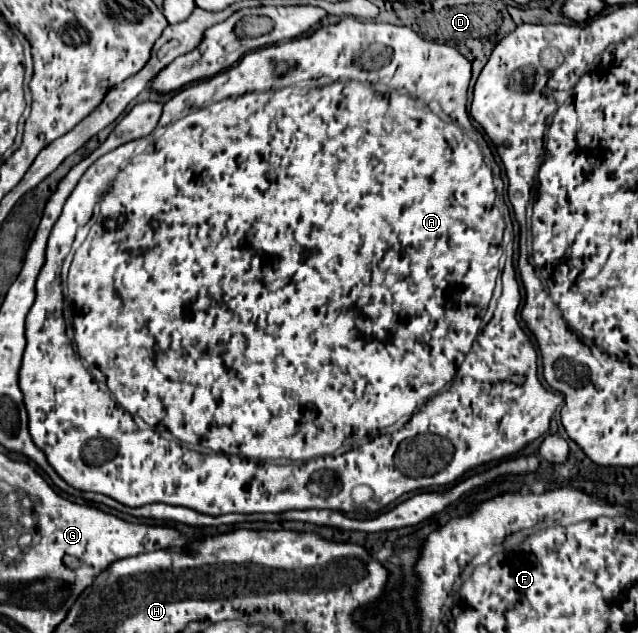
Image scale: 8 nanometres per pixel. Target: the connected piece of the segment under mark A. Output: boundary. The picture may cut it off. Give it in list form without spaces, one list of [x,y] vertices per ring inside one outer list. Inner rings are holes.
[[[345,17],[345,19],[341,19],[341,21],[339,21],[339,23],[337,23],[337,25],[327,25],[327,27],[321,27],[321,29],[317,29],[317,31],[315,31],[315,33],[313,33],[313,35],[309,35],[309,37],[301,37],[301,39],[293,39],[293,41],[285,41],[285,43],[275,43],[275,45],[269,45],[269,47],[261,47],[261,49],[257,49],[257,51],[249,51],[249,53],[247,53],[247,55],[245,55],[245,57],[243,57],[243,59],[239,59],[239,61],[237,61],[237,63],[235,63],[235,65],[233,65],[233,67],[229,67],[229,69],[227,69],[227,71],[221,71],[221,73],[217,73],[217,75],[215,75],[215,77],[211,77],[211,79],[205,79],[205,81],[199,81],[199,83],[195,83],[195,85],[191,85],[191,86],[187,86],[187,87],[185,87],[185,88],[183,88],[183,89],[182,89],[182,90],[180,90],[180,92],[179,92],[179,93],[178,93],[178,92],[177,92],[177,93],[176,93],[176,94],[175,94],[175,95],[174,95],[174,96],[173,96],[173,97],[172,97],[172,98],[171,98],[171,99],[170,99],[170,100],[169,100],[169,101],[167,101],[167,102],[166,102],[166,103],[165,103],[165,104],[164,104],[164,107],[163,107],[163,111],[162,111],[162,115],[161,115],[161,117],[160,117],[160,120],[159,120],[159,123],[158,123],[158,124],[157,124],[157,127],[156,127],[156,128],[155,128],[155,129],[154,129],[154,130],[153,130],[153,133],[151,133],[151,134],[149,134],[149,137],[142,137],[142,138],[139,138],[139,139],[136,139],[136,140],[135,140],[135,141],[130,141],[130,142],[129,142],[129,143],[125,143],[125,145],[121,145],[121,147],[117,147],[117,149],[115,149],[115,151],[111,151],[111,153],[107,153],[107,155],[103,155],[103,157],[99,157],[99,159],[97,159],[97,161],[95,161],[95,163],[93,163],[93,165],[91,165],[91,167],[89,167],[89,169],[87,169],[87,171],[85,171],[85,175],[83,175],[83,177],[81,177],[81,181],[79,181],[79,183],[77,183],[77,187],[75,187],[75,189],[73,189],[73,193],[71,193],[71,195],[69,195],[69,199],[67,199],[67,203],[65,203],[65,207],[63,207],[63,213],[61,213],[61,217],[59,217],[59,221],[57,221],[57,223],[55,223],[55,227],[53,227],[53,231],[51,231],[51,237],[49,237],[49,243],[47,243],[47,261],[45,261],[45,265],[43,265],[43,269],[41,269],[41,273],[39,273],[39,279],[37,279],[37,299],[35,299],[35,303],[33,303],[33,309],[31,309],[31,311],[29,311],[29,317],[27,317],[27,323],[25,323],[25,337],[27,337],[27,349],[25,349],[25,355],[23,355],[23,365],[21,365],[21,371],[19,371],[19,385],[21,385],[21,391],[23,391],[23,395],[25,395],[25,407],[27,407],[27,413],[29,413],[29,433],[31,433],[31,437],[33,437],[33,441],[37,441],[37,447],[39,447],[39,449],[41,449],[41,451],[43,451],[43,453],[45,453],[45,455],[47,455],[47,457],[49,457],[49,461],[51,461],[51,465],[53,465],[53,469],[57,469],[57,473],[61,473],[61,477],[65,477],[65,481],[67,481],[67,483],[69,483],[69,485],[71,485],[71,487],[75,487],[75,489],[79,489],[79,491],[93,491],[93,493],[103,493],[103,495],[109,495],[109,497],[113,497],[113,499],[117,499],[117,501],[119,501],[119,503],[123,503],[123,505],[127,505],[127,507],[143,507],[143,505],[149,505],[149,503],[167,503],[167,505],[183,505],[183,507],[189,507],[189,509],[195,509],[195,511],[199,511],[199,513],[205,513],[205,515],[225,515],[225,513],[285,513],[285,511],[293,511],[293,509],[313,509],[313,507],[317,507],[317,509],[337,509],[337,511],[343,511],[343,513],[351,513],[351,511],[359,511],[359,509],[361,509],[361,507],[355,507],[355,505],[353,505],[353,501],[351,501],[351,489],[353,489],[353,487],[357,487],[357,485],[367,485],[367,487],[371,487],[371,489],[373,489],[373,497],[371,497],[371,499],[369,499],[369,501],[367,501],[367,503],[365,503],[365,505],[363,505],[363,507],[365,507],[365,509],[367,509],[367,511],[371,511],[371,513],[377,513],[377,511],[381,511],[381,509],[385,509],[385,507],[387,507],[387,505],[389,505],[389,503],[393,503],[393,501],[395,501],[395,499],[397,499],[397,497],[401,497],[401,495],[405,495],[405,493],[411,493],[411,491],[417,491],[417,489],[427,489],[427,487],[433,487],[433,485],[447,485],[447,483],[453,483],[453,481],[455,481],[455,479],[459,479],[459,477],[461,477],[461,475],[463,475],[463,473],[465,473],[465,471],[469,471],[469,469],[473,469],[473,467],[479,467],[479,465],[483,465],[483,463],[489,463],[489,461],[495,461],[495,459],[505,459],[505,457],[509,457],[509,455],[515,455],[515,453],[517,453],[517,451],[519,451],[519,449],[523,449],[523,447],[525,447],[525,445],[527,445],[527,443],[531,443],[531,441],[533,441],[533,439],[537,439],[537,437],[541,437],[541,435],[545,435],[545,433],[547,433],[547,429],[549,429],[549,421],[551,421],[551,415],[553,415],[553,411],[555,411],[555,409],[557,409],[557,407],[559,407],[559,405],[561,405],[561,403],[563,403],[563,397],[561,397],[561,394],[560,394],[560,393],[558,393],[558,392],[554,392],[554,391],[551,391],[551,390],[549,390],[549,389],[547,389],[547,388],[545,388],[545,387],[544,387],[544,386],[543,386],[543,385],[541,385],[541,382],[540,382],[540,381],[539,381],[539,379],[537,379],[537,378],[538,378],[538,375],[537,375],[537,351],[535,351],[535,347],[533,347],[533,343],[531,343],[531,337],[529,337],[529,335],[527,335],[527,333],[525,333],[525,331],[523,331],[523,327],[519,327],[519,319],[517,319],[517,309],[519,309],[519,303],[521,303],[521,293],[519,293],[519,283],[517,283],[517,277],[515,277],[515,269],[513,269],[513,265],[511,265],[511,259],[507,259],[507,263],[505,263],[505,267],[503,267],[503,273],[501,273],[501,279],[503,279],[503,293],[501,293],[501,297],[499,297],[499,301],[497,301],[497,309],[495,309],[495,315],[493,315],[493,319],[491,319],[491,321],[489,321],[489,323],[487,323],[487,325],[485,325],[485,329],[483,329],[483,333],[481,333],[481,335],[479,335],[479,331],[481,331],[481,325],[483,325],[483,317],[485,317],[485,311],[487,311],[487,307],[489,307],[489,301],[491,301],[491,297],[493,297],[493,289],[495,289],[495,281],[497,281],[497,275],[499,275],[499,259],[501,259],[501,255],[503,255],[503,249],[501,249],[501,241],[503,241],[503,244],[508,244],[508,243],[510,243],[510,242],[512,242],[512,241],[513,241],[513,229],[512,229],[512,227],[513,227],[513,222],[512,222],[512,217],[511,217],[511,215],[510,215],[510,213],[505,213],[505,211],[504,211],[504,210],[508,210],[508,211],[509,211],[509,209],[508,209],[508,207],[507,207],[507,205],[506,205],[506,204],[505,204],[505,202],[504,202],[504,199],[503,199],[503,189],[504,189],[504,183],[503,183],[503,180],[502,180],[502,178],[501,178],[501,175],[500,175],[500,173],[501,173],[501,171],[500,171],[500,168],[499,168],[499,166],[498,166],[498,164],[497,164],[497,163],[496,163],[496,161],[495,161],[495,158],[494,158],[494,154],[493,154],[493,152],[492,152],[492,151],[491,151],[491,149],[490,149],[490,146],[489,146],[489,144],[488,144],[488,142],[487,142],[487,141],[486,141],[486,140],[485,140],[485,138],[484,138],[484,136],[483,136],[483,134],[482,134],[482,133],[481,133],[481,132],[479,132],[479,131],[477,131],[477,129],[475,129],[475,127],[473,127],[473,123],[471,123],[471,119],[469,119],[469,115],[467,115],[467,108],[466,108],[466,103],[467,103],[467,87],[469,87],[469,79],[471,79],[471,63],[469,63],[469,61],[467,61],[467,59],[465,59],[465,57],[463,57],[463,55],[461,55],[461,53],[459,53],[459,51],[457,51],[457,49],[453,49],[453,47],[449,47],[449,45],[439,45],[439,43],[435,43],[435,41],[427,41],[427,39],[423,39],[423,37],[421,37],[421,35],[417,35],[417,33],[415,33],[415,31],[413,31],[413,29],[409,29],[409,27],[397,27],[397,25],[389,25],[389,23],[373,23],[373,21],[367,21],[367,23],[365,23],[365,21],[359,21],[359,19],[353,19],[353,17]],[[93,213],[101,213],[101,215],[99,215],[99,219],[97,219],[97,221],[95,221],[95,223],[93,223],[93,225],[91,225],[91,229],[89,229],[89,235],[87,235],[87,239],[85,239],[85,241],[83,241],[83,245],[81,245],[81,247],[79,247],[79,249],[77,249],[77,251],[75,251],[75,257],[73,257],[73,263],[71,263],[71,269],[69,269],[69,283],[67,283],[67,287],[69,287],[69,293],[67,293],[67,297],[69,297],[69,299],[71,299],[71,305],[73,305],[73,331],[75,331],[75,337],[73,337],[73,339],[75,339],[75,345],[77,345],[77,351],[93,351],[93,353],[81,353],[81,357],[79,357],[79,353],[77,353],[77,351],[75,351],[75,349],[73,349],[73,343],[71,343],[71,339],[69,339],[69,337],[67,337],[67,335],[65,335],[65,320],[64,320],[64,316],[63,316],[63,307],[64,307],[64,301],[65,301],[65,299],[64,299],[64,295],[63,295],[63,291],[61,291],[61,279],[59,279],[59,273],[61,273],[61,265],[63,265],[63,261],[65,261],[65,257],[67,257],[67,253],[69,253],[69,251],[71,251],[71,243],[73,243],[73,239],[75,239],[75,235],[77,235],[77,229],[79,229],[79,225],[83,225],[83,223],[87,223],[87,221],[89,221],[89,219],[91,219],[91,217],[93,217]],[[451,379],[453,379],[453,381],[452,381],[452,384],[451,384],[451,385],[452,385],[452,386],[451,386],[451,387],[450,387],[450,388],[449,388],[449,391],[445,391],[445,393],[443,393],[443,395],[437,395],[437,393],[439,393],[439,391],[441,391],[441,389],[443,389],[443,387],[445,387],[445,385],[447,385],[447,383],[449,383],[449,381],[451,381]],[[133,415],[141,415],[141,419],[143,419],[143,421],[145,421],[145,423],[147,423],[147,425],[151,425],[151,427],[153,427],[153,429],[151,429],[151,431],[145,431],[145,430],[141,430],[141,429],[139,429],[139,427],[137,427],[137,423],[135,423],[135,421],[133,421]],[[445,439],[447,439],[447,441],[449,441],[449,443],[451,443],[451,445],[453,445],[453,447],[445,447]],[[323,481],[335,481],[335,483],[333,483],[333,487],[337,487],[337,481],[339,481],[339,485],[341,485],[341,489],[339,489],[339,493],[335,493],[335,491],[333,491],[333,489],[331,489],[331,491],[329,491],[329,489],[327,489],[327,487],[325,487],[325,485],[323,485]]]

